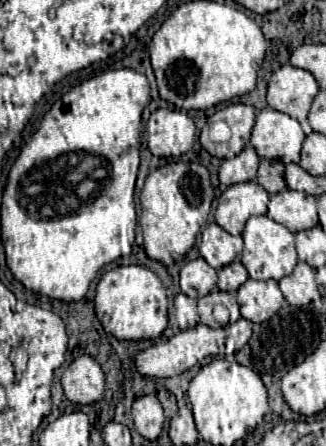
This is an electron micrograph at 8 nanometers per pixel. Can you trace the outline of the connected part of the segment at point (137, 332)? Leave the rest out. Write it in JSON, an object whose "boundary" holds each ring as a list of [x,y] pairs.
{"boundary":[[[121,265],[107,271],[95,289],[95,313],[103,329],[117,339],[159,339],[167,327],[167,295],[161,279],[143,265]]]}

